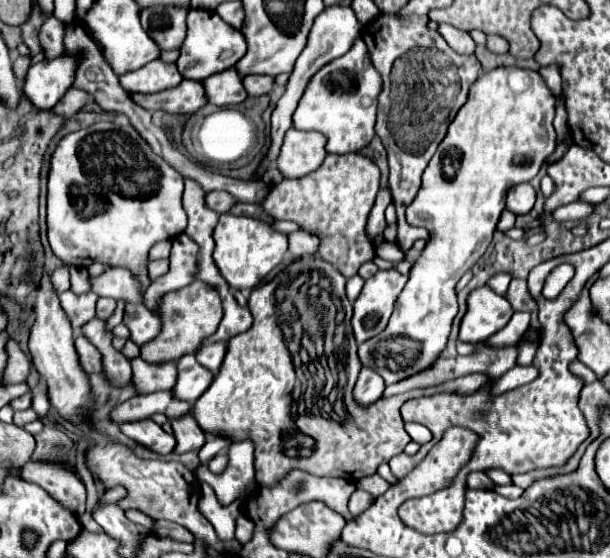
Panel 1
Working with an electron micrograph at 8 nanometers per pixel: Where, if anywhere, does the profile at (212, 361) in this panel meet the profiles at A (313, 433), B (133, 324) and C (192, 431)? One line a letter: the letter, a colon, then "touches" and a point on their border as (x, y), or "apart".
A: touches (223, 358)
B: apart
C: apart

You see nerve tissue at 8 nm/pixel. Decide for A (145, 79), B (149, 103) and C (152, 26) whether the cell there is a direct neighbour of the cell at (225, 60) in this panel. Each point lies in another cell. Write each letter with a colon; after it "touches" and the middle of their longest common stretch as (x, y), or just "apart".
A: touches (178, 71)
B: touches (192, 79)
C: touches (185, 28)

